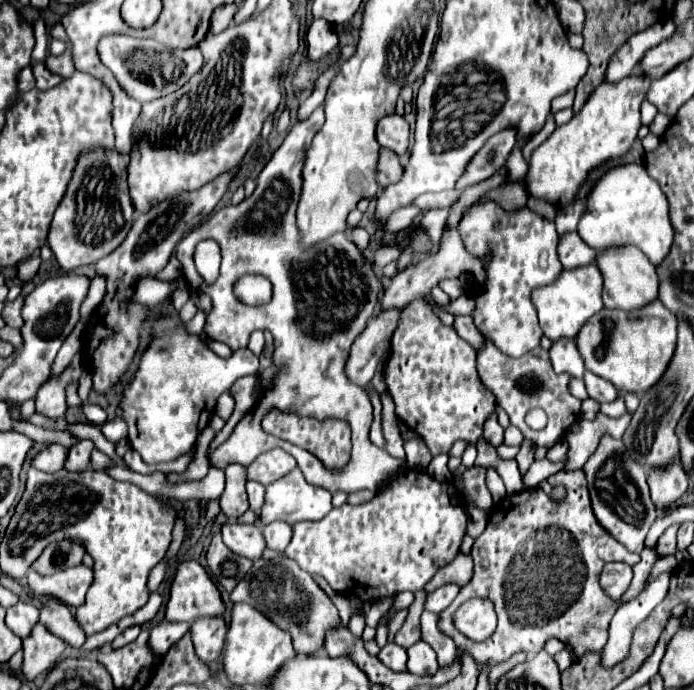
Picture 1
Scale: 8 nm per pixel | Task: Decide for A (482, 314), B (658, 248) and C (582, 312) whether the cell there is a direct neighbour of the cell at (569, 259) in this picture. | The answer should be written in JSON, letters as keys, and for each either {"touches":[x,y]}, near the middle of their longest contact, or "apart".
{"A":{"touches":[557,254]},"B":{"touches":[587,243]},"C":{"touches":[578,267]}}

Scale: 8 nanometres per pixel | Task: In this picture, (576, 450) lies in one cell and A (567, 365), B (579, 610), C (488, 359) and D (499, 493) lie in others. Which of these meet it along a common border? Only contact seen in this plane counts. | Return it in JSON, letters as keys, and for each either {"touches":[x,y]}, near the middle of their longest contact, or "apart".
{"A":"apart","B":{"touches":[572,469]},"C":{"touches":[570,427]},"D":"apart"}

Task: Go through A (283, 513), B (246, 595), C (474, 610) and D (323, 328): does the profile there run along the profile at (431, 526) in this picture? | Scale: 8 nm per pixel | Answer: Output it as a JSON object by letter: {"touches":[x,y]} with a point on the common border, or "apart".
{"A":{"touches":[313,520]},"B":{"touches":[298,564]},"C":"apart","D":{"touches":[388,480]}}

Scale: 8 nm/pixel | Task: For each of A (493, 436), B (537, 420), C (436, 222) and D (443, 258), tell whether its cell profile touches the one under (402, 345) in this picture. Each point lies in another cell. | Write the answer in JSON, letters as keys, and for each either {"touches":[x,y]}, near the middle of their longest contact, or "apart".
{"A":{"touches":[484,421]},"B":"apart","C":"apart","D":{"touches":[411,301]}}

